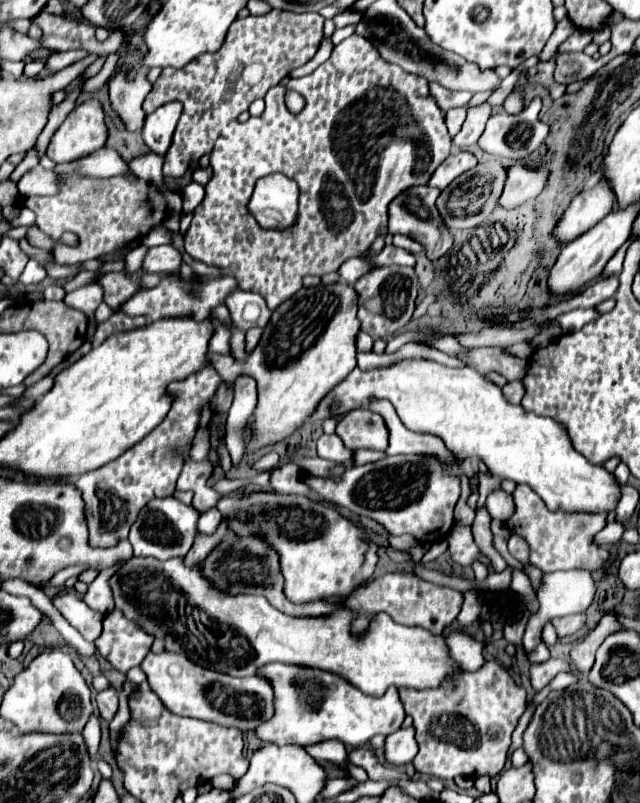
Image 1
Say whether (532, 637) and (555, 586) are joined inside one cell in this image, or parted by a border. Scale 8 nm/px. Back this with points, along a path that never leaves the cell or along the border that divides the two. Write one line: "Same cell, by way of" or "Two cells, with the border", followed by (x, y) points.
Same cell, by way of (544, 612)

